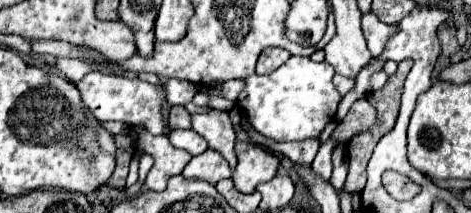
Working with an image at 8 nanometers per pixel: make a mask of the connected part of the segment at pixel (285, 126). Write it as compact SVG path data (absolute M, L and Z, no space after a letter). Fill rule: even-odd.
M291 57L269 75L247 77L237 105L249 115L251 125L263 137L275 141L317 139L323 129L335 121L335 113L341 103L341 93L331 83L333 73L335 71L327 61L315 63L309 57Z

